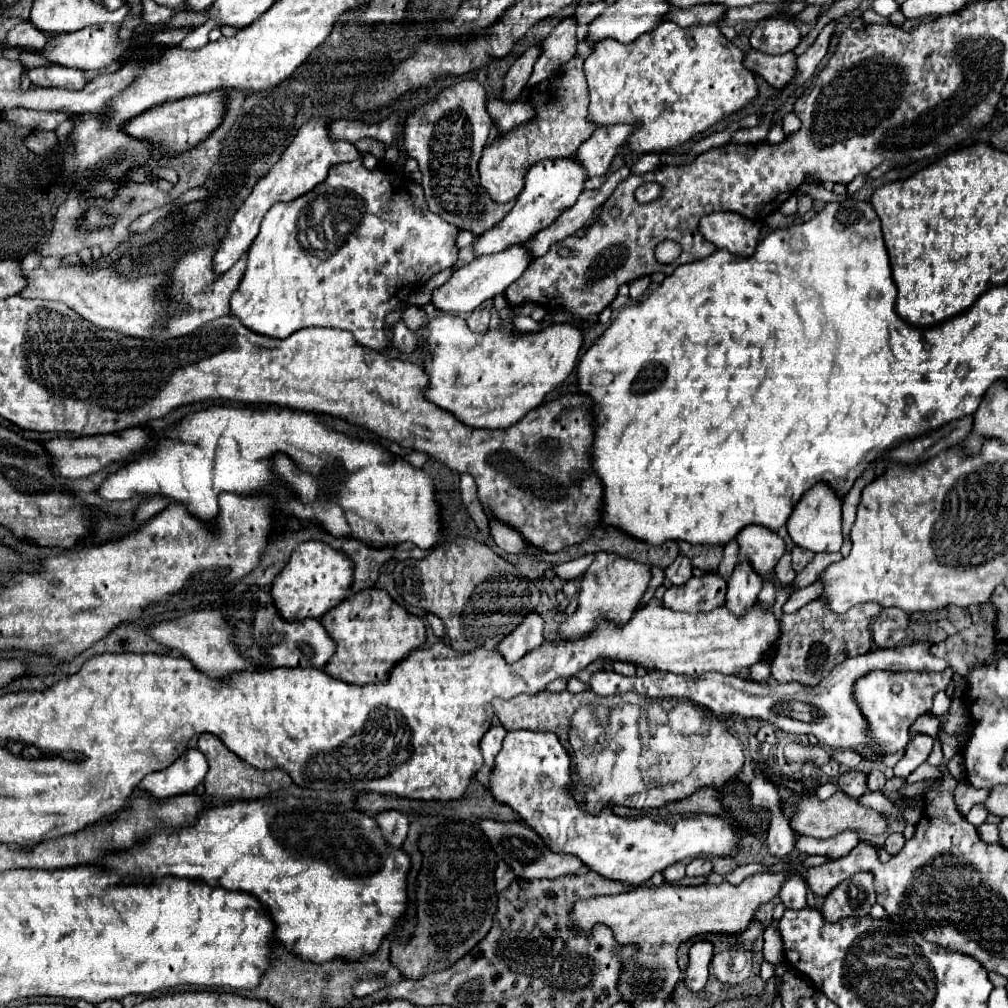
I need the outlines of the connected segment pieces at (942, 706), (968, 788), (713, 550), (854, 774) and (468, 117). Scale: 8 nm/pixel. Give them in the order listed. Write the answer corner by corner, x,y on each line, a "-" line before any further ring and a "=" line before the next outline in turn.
942,691
942,693
937,693
933,698
933,706
931,713
934,713
936,717
946,713
948,711
948,705
950,705
950,698
=
958,783
954,789
954,797
956,797
956,805
960,809
962,815
966,815
970,811
970,807
974,803
984,803
990,791
982,791
982,789
974,789
970,783
=
678,541
680,555
688,557
694,567
702,571
714,571
722,559
722,545
692,545
686,541
=
846,771
846,773
842,773
842,775
838,777
838,787
840,787
844,793
848,793
850,797
858,799
864,791
868,791
868,787
864,787
864,785
866,785
864,777
866,777
866,775
860,773
860,771
=
462,79
456,85
442,89
434,101
418,107
404,125
404,147
408,157
416,159
420,165
422,187
430,211
474,235
490,231
514,207
514,201
504,205
492,201
478,179
478,159
482,157
482,149
492,131
492,119
486,113
484,103
484,87
476,79

